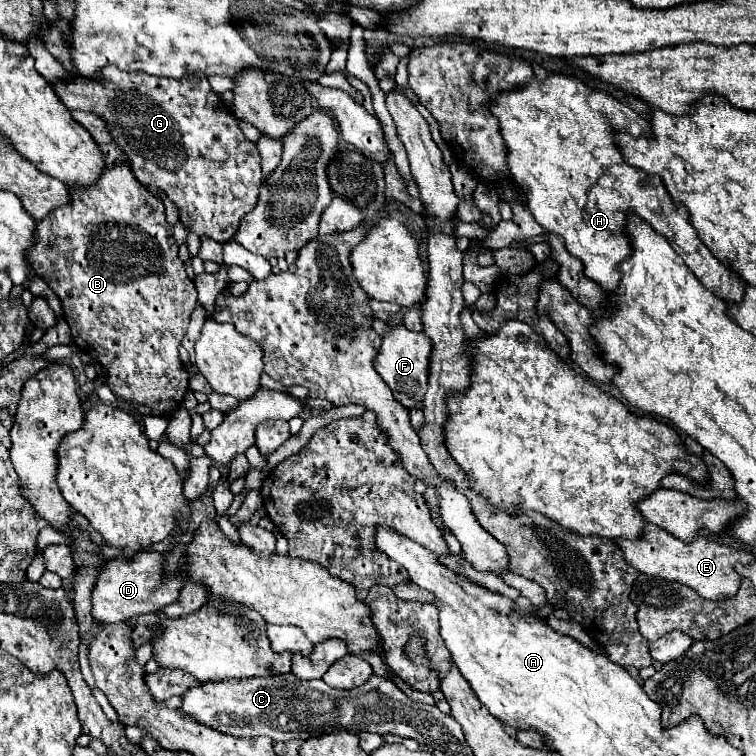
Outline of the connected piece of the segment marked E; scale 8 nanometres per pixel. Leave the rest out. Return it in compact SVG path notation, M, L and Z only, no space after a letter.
M646 524L646 532L638 540L618 540L618 546L624 552L624 558L630 566L634 566L642 574L650 574L664 580L676 580L680 584L690 586L702 598L708 600L726 600L734 596L740 588L742 576L734 570L736 562L746 560L746 552L732 550L716 540L698 536L694 542L686 544L674 538L670 532L658 528L656 524Z

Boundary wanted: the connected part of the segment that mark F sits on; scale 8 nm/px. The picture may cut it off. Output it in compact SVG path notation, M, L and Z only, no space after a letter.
M394 326L382 338L382 350L376 356L376 370L390 386L394 398L406 408L422 408L422 398L428 388L428 364L432 342L422 332L412 332L406 326Z

